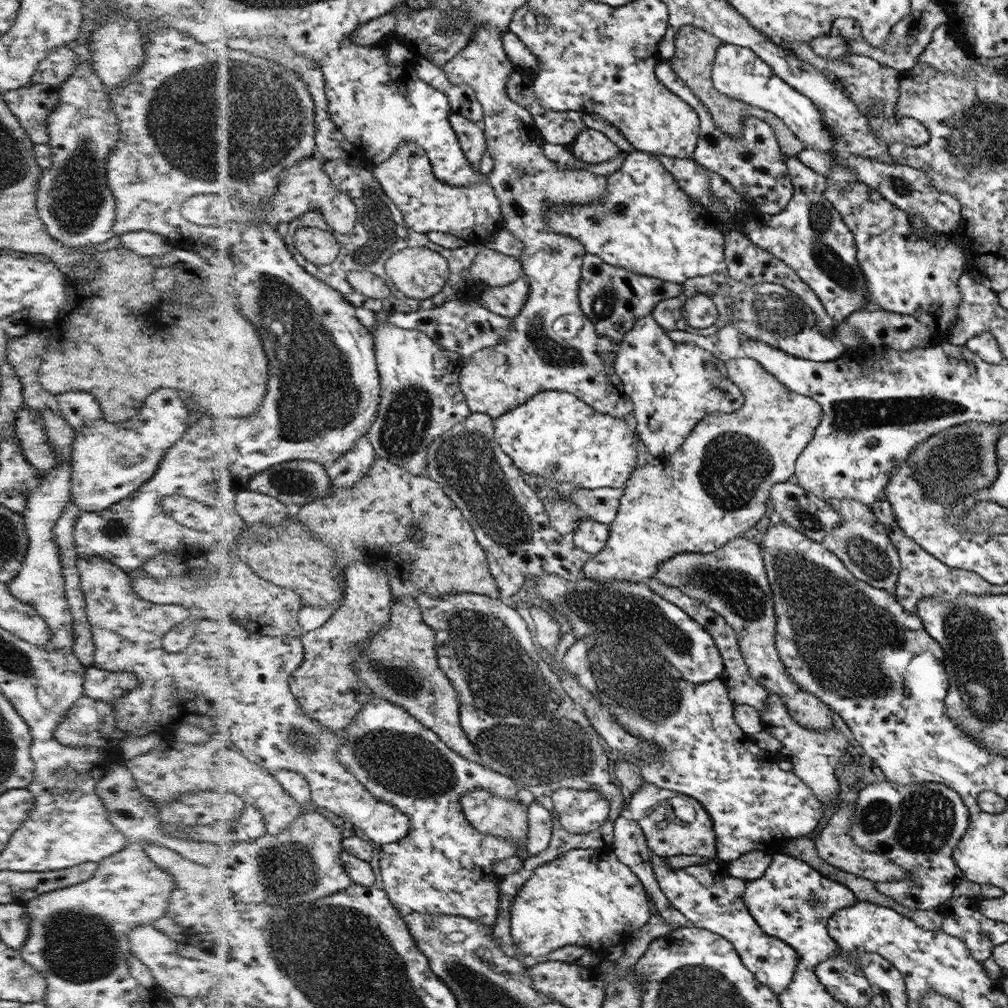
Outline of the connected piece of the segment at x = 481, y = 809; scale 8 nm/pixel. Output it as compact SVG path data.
M474 789L466 791L462 797L462 806L464 807L466 818L472 823L477 831L482 834L490 834L500 838L509 838L517 841L516 857L524 860L528 858L529 850L527 842L529 842L529 817L528 810L524 805L513 801L512 799L499 797L491 790Z

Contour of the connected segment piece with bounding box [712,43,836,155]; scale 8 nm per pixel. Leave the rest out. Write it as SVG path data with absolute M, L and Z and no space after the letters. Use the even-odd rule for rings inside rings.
M722 43L717 46L716 60L713 62L712 79L714 88L734 100L761 108L776 114L784 125L796 136L805 148L834 155L834 137L824 123L822 111L810 99L792 87L776 74L773 67L754 50L734 43Z

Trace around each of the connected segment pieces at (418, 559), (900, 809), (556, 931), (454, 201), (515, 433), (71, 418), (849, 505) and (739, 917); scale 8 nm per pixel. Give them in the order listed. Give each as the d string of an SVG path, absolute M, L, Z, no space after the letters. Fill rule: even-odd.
M379 458L355 487L339 488L335 495L302 506L298 515L315 536L321 536L326 544L337 550L337 564L346 568L346 573L358 561L383 566L389 574L395 601L410 597L416 599L422 591L436 598L458 593L498 598L498 587L489 569L488 555L477 541L476 532L442 485L426 474L414 474L403 466ZM420 529L427 532L426 536L422 540L415 540L415 534Z
M886 779L864 785L854 804L851 835L857 845L866 851L883 854L888 862L905 867L905 870L913 874L909 880L880 883L878 888L898 904L912 910L930 910L944 905L951 898L958 882L965 880L953 857L957 842L969 828L969 807L965 805L961 795L939 782L919 782L904 786Z
M614 845L598 849L574 849L535 869L511 904L511 935L524 954L548 956L563 946L585 946L605 954L614 946L626 945L632 935L648 924L651 912L640 879L614 854Z
M406 142L400 146L400 150L392 154L390 160L384 164L375 165L372 172L376 173L378 183L384 187L384 190L394 198L394 202L404 212L404 220L413 228L416 236L433 233L434 231L447 232L454 234L462 239L466 239L468 245L484 246L492 234L500 230L501 206L496 195L496 191L490 185L490 182L482 184L471 184L463 187L450 186L436 177L434 165L432 165L429 154L418 144Z
M544 391L517 406L496 420L496 439L501 449L510 455L514 466L522 473L553 478L557 482L570 482L581 488L623 488L637 468L638 452L634 433L622 418L600 414L577 395L560 391Z
M163 387L152 392L136 416L117 423L103 419L101 406L90 393L70 390L56 395L59 409L75 432L71 499L81 512L110 508L154 476L166 451L182 438L196 413L189 398L176 392Z
M829 498L826 501L843 516L843 522L827 534L822 545L833 551L861 582L880 587L881 590L894 595L901 562L885 524L873 513L870 505L862 504L853 498Z
M652 854L650 864L660 890L670 904L688 919L689 926L714 931L729 939L741 955L742 962L777 995L789 988L799 961L797 950L761 929L743 899L747 881L731 875L728 864L715 859L702 865L669 867L666 857Z

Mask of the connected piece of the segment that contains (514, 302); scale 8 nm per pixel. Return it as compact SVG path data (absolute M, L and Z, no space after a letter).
M522 275L515 284L503 286L500 290L485 288L477 303L498 316L513 317L521 311L528 293L529 284Z

